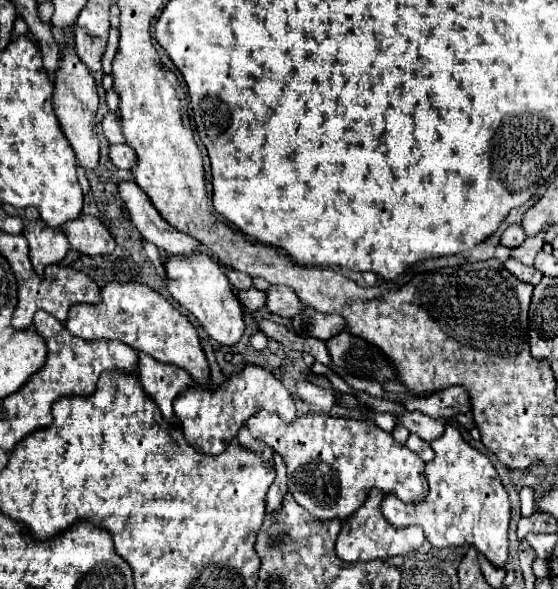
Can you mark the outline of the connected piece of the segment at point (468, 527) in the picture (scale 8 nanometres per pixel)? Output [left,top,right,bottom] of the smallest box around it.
[382,426,510,568]

